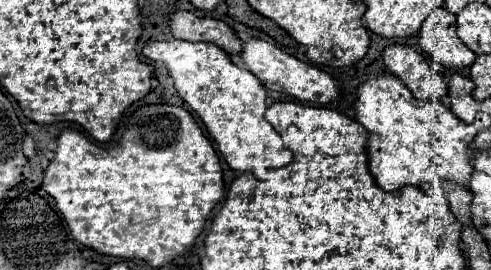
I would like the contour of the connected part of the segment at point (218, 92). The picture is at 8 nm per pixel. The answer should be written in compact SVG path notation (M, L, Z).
M169 40L169 42L151 42L151 44L147 44L143 48L143 56L153 60L153 62L165 64L169 68L179 96L203 120L207 132L217 142L219 152L223 154L225 162L233 170L237 170L237 172L259 172L259 170L267 170L267 168L287 166L291 162L291 148L287 148L287 140L283 140L281 130L273 130L273 126L265 120L267 90L257 80L257 76L253 76L249 70L239 68L237 64L233 64L225 50L215 48L215 44L209 44L209 42Z

